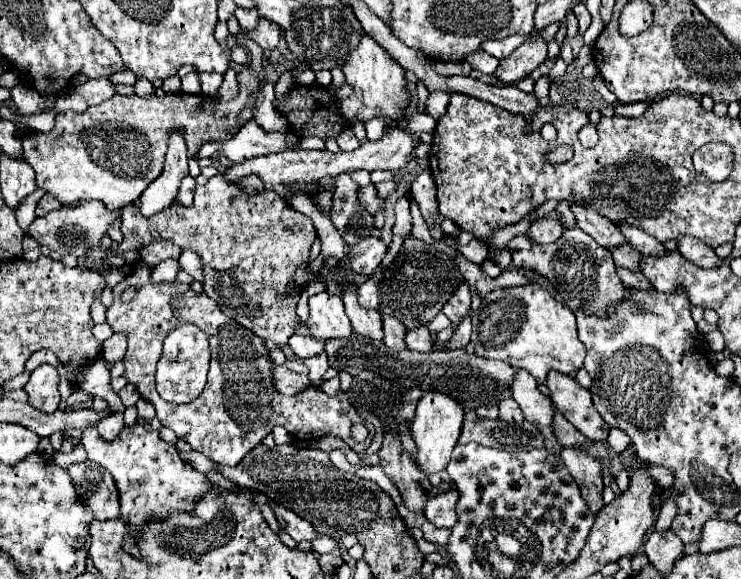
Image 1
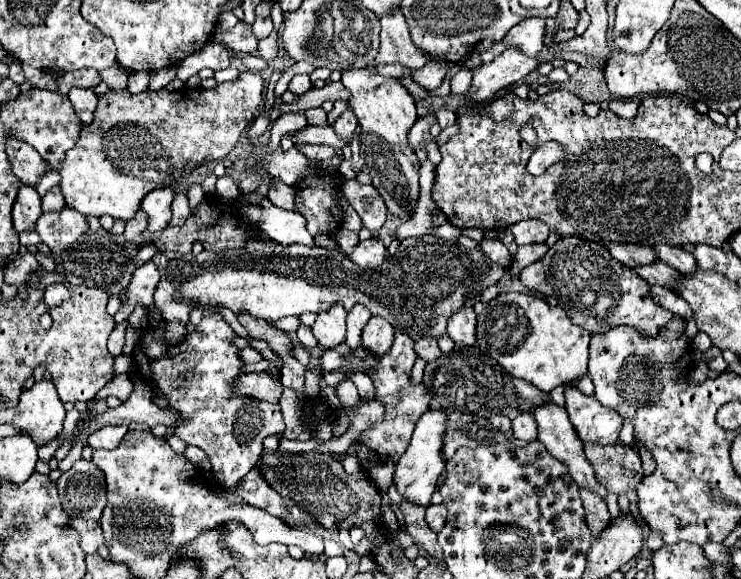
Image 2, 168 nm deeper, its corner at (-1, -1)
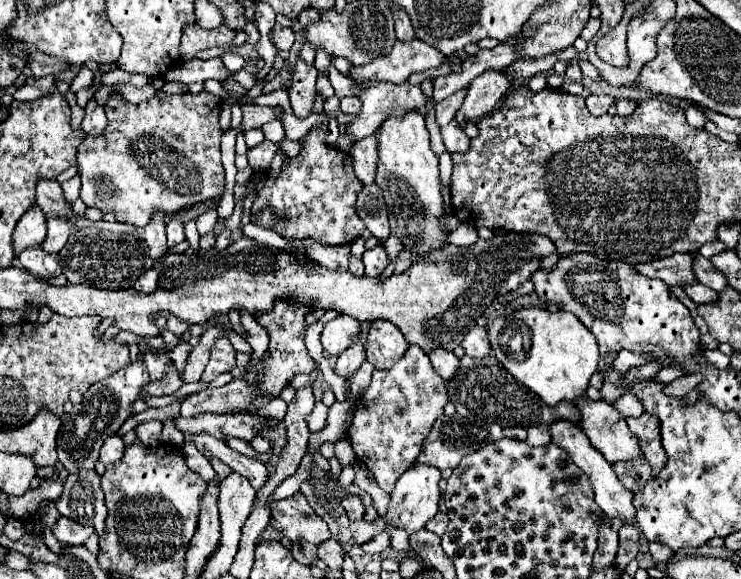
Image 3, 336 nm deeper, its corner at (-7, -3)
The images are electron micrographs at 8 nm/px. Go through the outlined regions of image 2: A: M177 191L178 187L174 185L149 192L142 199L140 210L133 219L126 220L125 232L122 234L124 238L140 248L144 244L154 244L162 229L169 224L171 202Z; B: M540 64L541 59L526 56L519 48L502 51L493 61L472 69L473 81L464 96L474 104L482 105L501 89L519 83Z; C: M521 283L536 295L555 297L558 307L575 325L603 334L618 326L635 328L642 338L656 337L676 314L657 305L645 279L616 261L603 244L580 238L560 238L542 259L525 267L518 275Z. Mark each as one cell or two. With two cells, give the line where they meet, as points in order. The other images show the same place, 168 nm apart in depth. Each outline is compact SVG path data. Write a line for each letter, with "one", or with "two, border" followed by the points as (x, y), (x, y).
A: two, border (140, 210), (146, 215), (147, 221), (141, 236), (143, 244)
B: one
C: one

